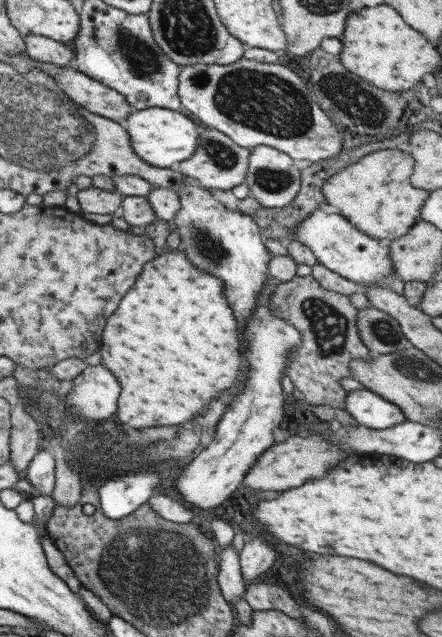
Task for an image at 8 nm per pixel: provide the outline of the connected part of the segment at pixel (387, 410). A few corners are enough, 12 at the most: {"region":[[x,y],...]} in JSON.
{"region":[[365,389],[347,391],[343,410],[369,429],[405,420],[395,404]]}

